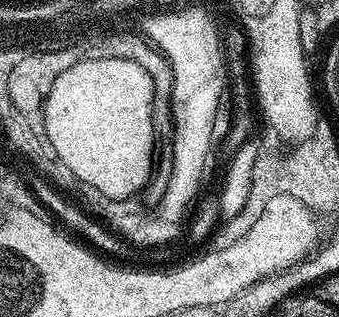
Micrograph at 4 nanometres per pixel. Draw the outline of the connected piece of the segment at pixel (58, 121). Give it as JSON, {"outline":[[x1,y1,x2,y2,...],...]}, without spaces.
{"outline":[[94,55,86,62,76,63,75,66,68,67,52,84,52,89,46,97,43,107,44,123,47,128,48,139,51,140,52,147,55,148,56,155,60,157,71,168,72,174,79,178,81,183,88,187,96,187,102,195,108,199,125,202,133,198,133,193,138,193,149,182,152,177,152,170,156,165,156,126,154,123,154,84,152,75,146,70,145,64,141,60,131,59,126,55]]}

